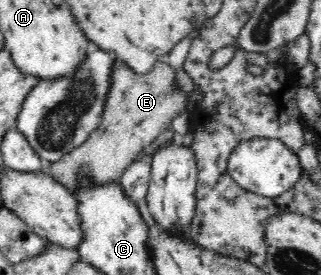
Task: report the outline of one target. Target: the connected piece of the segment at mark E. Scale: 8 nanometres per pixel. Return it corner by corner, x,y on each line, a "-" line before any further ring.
166,59
158,61
146,74
135,73
120,60
115,62
101,126
85,144
52,163
50,175
70,191
75,188
75,176
81,168
88,170
90,182
94,184
120,182
123,170
139,159
143,146
151,144
163,131
176,127
178,114
190,108
191,92
182,90
175,74
176,70

